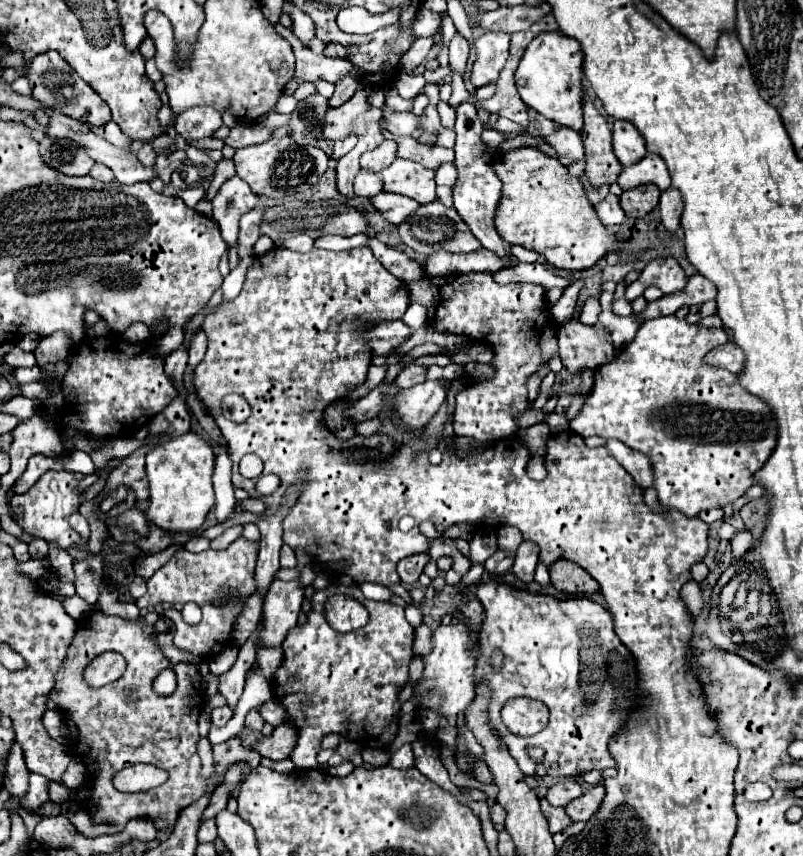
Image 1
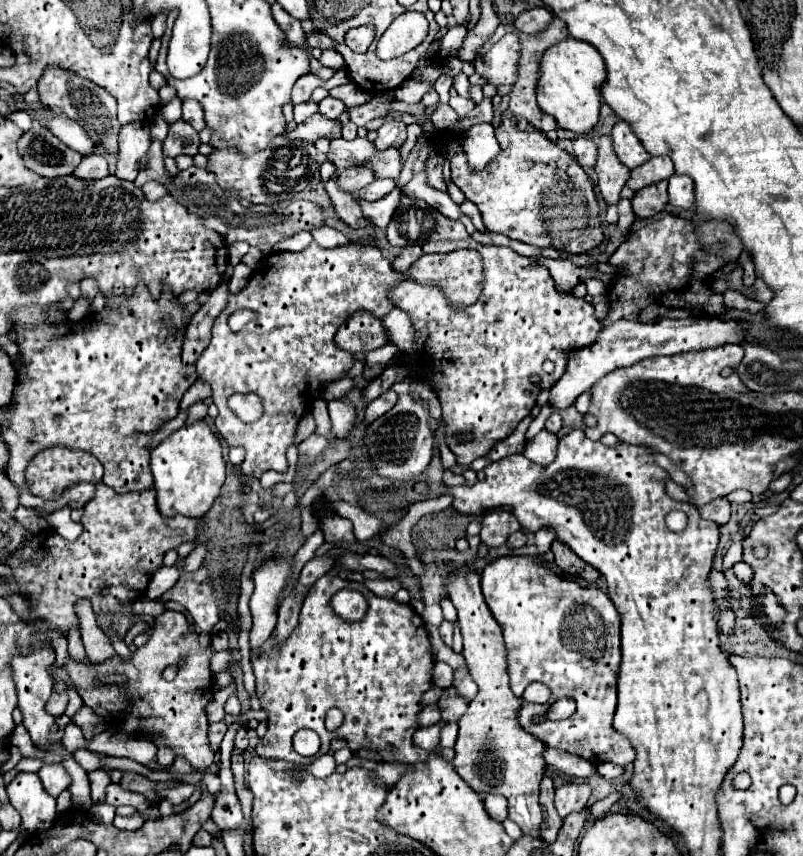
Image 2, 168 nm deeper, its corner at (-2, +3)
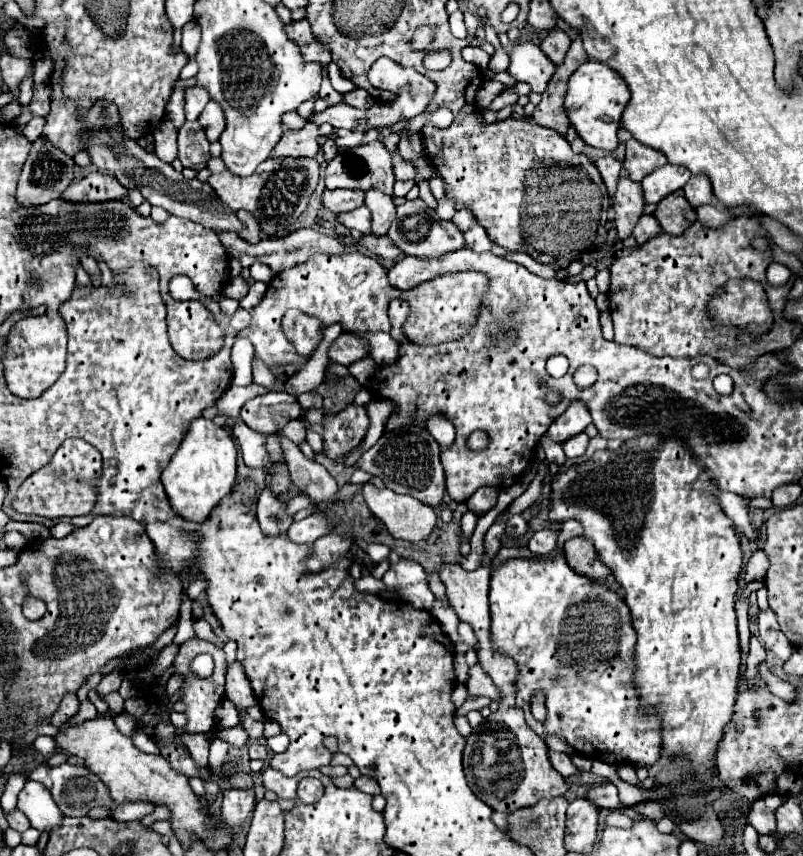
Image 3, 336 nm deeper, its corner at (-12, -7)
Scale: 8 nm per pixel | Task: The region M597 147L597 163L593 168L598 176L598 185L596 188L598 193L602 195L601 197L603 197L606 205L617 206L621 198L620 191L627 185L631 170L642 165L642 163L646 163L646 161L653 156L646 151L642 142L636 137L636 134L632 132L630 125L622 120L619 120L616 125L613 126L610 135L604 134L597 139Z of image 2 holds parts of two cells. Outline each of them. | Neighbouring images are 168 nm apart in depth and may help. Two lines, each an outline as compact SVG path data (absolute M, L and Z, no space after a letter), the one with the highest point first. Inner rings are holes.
M619 120L613 126L611 136L616 156L618 156L620 163L626 165L628 169L632 170L653 157L646 151L636 134L632 132L628 123Z
M604 134L597 139L598 157L593 168L598 176L598 193L606 205L616 205L620 201L622 188L627 185L631 170L622 165L613 148L612 136Z

